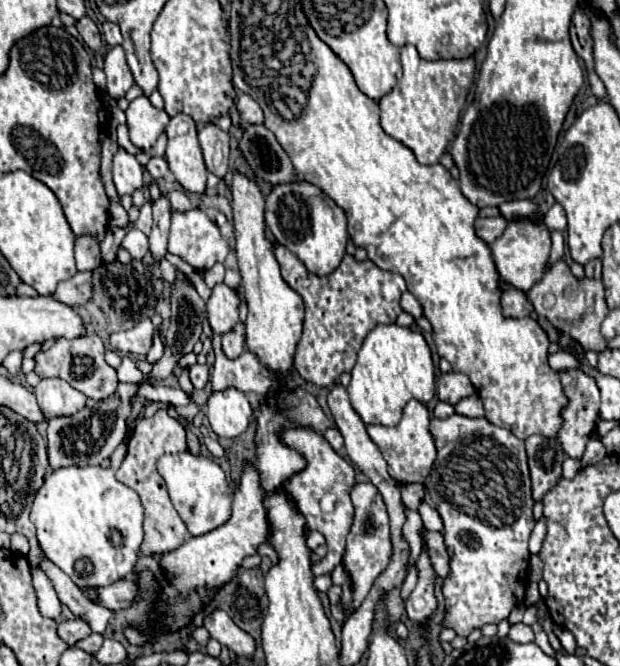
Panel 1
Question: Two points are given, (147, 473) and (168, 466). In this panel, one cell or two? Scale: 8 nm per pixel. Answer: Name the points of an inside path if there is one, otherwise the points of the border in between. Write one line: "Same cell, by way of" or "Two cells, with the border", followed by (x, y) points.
Two cells, with the border (189, 451), (165, 454), (157, 462), (157, 468), (160, 475), (164, 478), (172, 505), (186, 524), (191, 536)

